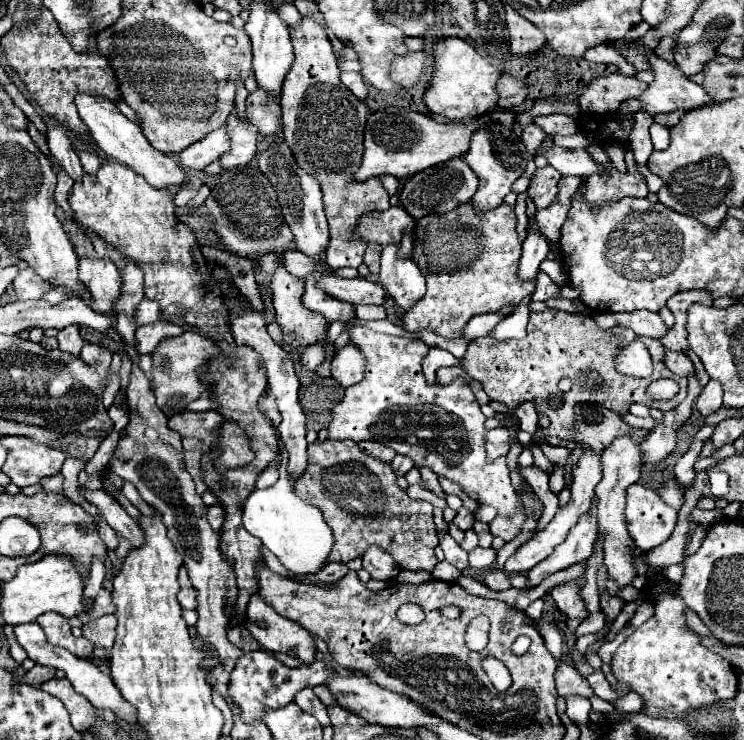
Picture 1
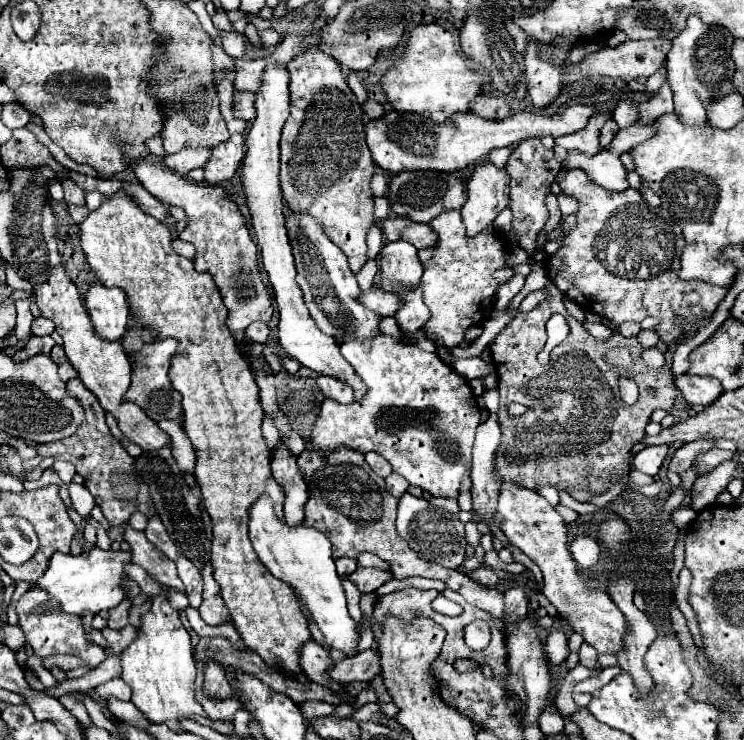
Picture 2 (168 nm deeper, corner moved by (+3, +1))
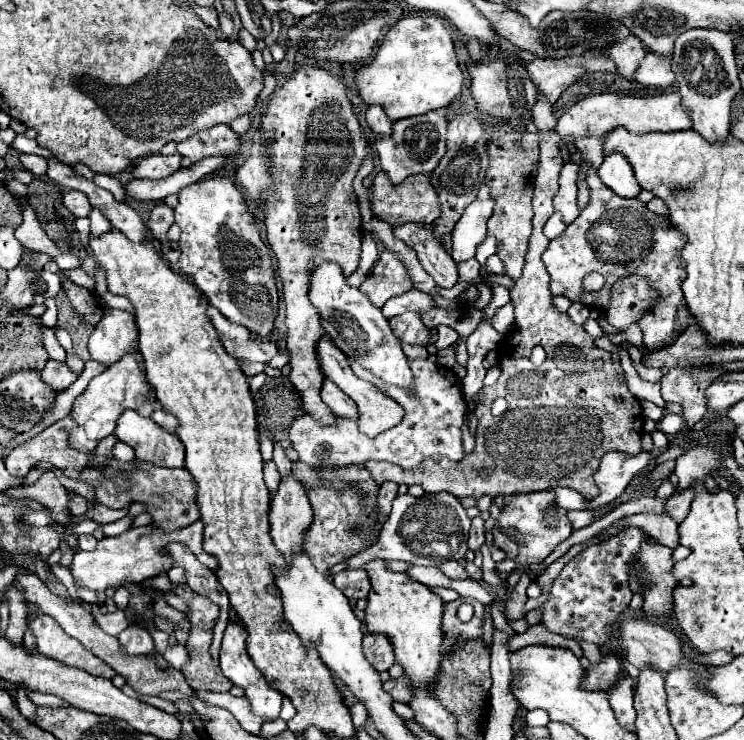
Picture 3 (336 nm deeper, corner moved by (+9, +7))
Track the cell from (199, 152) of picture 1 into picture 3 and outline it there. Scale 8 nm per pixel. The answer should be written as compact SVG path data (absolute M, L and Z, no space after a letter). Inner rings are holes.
M151 154L139 160L133 168L133 178L163 178L173 174L175 170L181 168L181 156L161 156L161 154Z

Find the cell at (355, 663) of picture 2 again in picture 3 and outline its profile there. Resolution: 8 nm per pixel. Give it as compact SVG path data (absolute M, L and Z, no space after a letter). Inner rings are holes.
M365 634L363 638L363 652L367 656L367 660L379 670L389 670L395 664L395 656L391 650L391 642L387 638L387 634Z

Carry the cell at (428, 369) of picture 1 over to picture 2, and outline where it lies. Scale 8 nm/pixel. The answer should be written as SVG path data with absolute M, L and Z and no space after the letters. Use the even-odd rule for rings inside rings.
M453 358L451 360L451 368L457 374L465 376L467 380L475 380L475 378L481 378L485 374L495 372L495 366L483 362L481 358Z

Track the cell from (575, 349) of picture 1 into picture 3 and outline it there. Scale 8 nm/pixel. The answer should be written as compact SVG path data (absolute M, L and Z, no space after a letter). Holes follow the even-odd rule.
M549 130L539 132L541 144L541 158L539 158L539 172L535 178L535 192L533 192L533 234L529 240L529 250L525 256L525 266L521 278L509 288L511 292L511 302L517 308L515 316L515 328L505 336L501 344L501 376L493 386L485 386L481 390L483 402L475 410L475 418L479 422L477 434L475 434L475 448L471 454L467 454L459 462L447 462L447 458L427 458L423 460L423 466L419 470L403 470L401 466L389 464L389 462L365 462L365 468L371 472L371 478L379 482L379 486L387 480L397 482L397 484L419 484L425 492L451 492L457 494L459 498L463 496L473 496L481 498L483 494L497 496L497 494L517 494L517 492L537 492L537 490L551 490L557 486L565 486L571 490L577 490L581 496L595 498L599 496L599 488L593 480L593 472L597 470L601 456L609 450L619 450L627 454L639 454L641 452L641 442L639 438L643 436L643 424L645 420L641 418L641 404L639 400L629 392L627 384L617 378L617 372L613 370L611 354L605 350L595 348L593 338L579 326L573 324L573 320L567 314L561 314L553 308L551 298L553 294L549 292L549 274L543 266L541 254L545 252L549 238L543 234L543 226L547 218L553 214L553 196L559 190L559 172L565 164L563 154L561 154L561 136ZM541 344L547 352L547 360L541 366L533 366L529 360L529 352L533 346ZM601 360L603 368L595 370L595 362ZM497 398L507 400L507 412L501 418L495 418L491 414L491 404Z

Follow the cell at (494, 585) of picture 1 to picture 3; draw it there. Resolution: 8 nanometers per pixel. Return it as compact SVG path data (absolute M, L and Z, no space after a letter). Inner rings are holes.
M443 562L443 566L439 566L439 570L453 580L465 580L467 578L467 572L459 562Z

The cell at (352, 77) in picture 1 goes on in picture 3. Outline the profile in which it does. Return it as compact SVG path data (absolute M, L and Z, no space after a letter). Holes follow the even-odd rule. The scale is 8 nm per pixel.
M379 106L367 108L367 124L375 134L389 134L391 132L391 120Z

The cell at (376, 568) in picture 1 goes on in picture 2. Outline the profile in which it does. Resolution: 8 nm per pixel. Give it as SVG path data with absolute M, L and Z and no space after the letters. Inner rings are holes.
M357 568L349 580L361 590L361 592L373 592L387 580L391 580L393 574L389 570L379 570L379 568Z

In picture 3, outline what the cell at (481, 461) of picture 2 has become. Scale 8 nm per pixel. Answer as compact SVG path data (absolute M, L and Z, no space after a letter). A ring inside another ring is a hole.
M477 516L473 518L473 526L471 526L471 534L469 534L469 548L473 552L479 552L481 546L485 542L485 530L483 530L483 518Z

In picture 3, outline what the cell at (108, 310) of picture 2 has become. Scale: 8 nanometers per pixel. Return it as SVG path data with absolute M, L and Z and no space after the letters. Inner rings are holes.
M109 308L89 338L89 352L95 362L111 366L119 356L135 352L135 342L137 326L133 314Z

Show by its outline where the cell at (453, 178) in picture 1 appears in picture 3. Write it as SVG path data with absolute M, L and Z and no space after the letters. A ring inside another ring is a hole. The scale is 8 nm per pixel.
M379 172L373 180L373 194L369 194L369 206L373 216L399 226L403 222L421 222L421 224L433 224L439 218L439 202L437 192L429 182L429 176L425 174L413 174L401 184L393 184L385 172Z

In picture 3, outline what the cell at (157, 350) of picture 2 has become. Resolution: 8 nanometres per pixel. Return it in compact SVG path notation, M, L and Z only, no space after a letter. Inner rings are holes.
M125 354L119 362L109 366L103 374L95 376L89 382L87 390L81 396L77 396L73 410L71 410L75 428L69 434L69 444L71 444L71 448L83 450L83 452L93 452L95 446L103 438L113 434L113 430L117 426L117 418L119 418L119 414L123 414L123 410L135 410L143 416L151 416L157 408L159 408L159 404L155 398L155 390L143 378L143 372L139 366L139 356Z

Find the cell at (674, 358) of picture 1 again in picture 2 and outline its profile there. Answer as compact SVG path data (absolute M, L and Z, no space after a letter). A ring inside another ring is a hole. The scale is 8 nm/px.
M679 374L675 378L675 386L681 390L683 398L689 404L703 404L703 406L709 406L723 392L721 382L711 376Z

